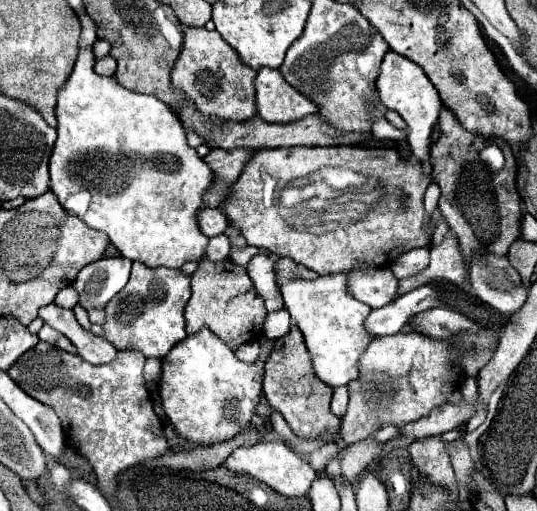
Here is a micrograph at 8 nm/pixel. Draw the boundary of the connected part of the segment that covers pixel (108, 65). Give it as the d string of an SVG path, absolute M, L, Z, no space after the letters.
M103 57L103 59L97 59L95 61L95 73L97 75L113 75L115 73L115 59L113 57Z

